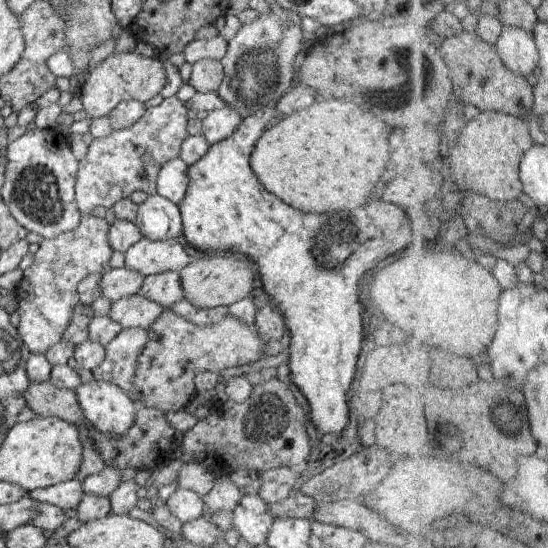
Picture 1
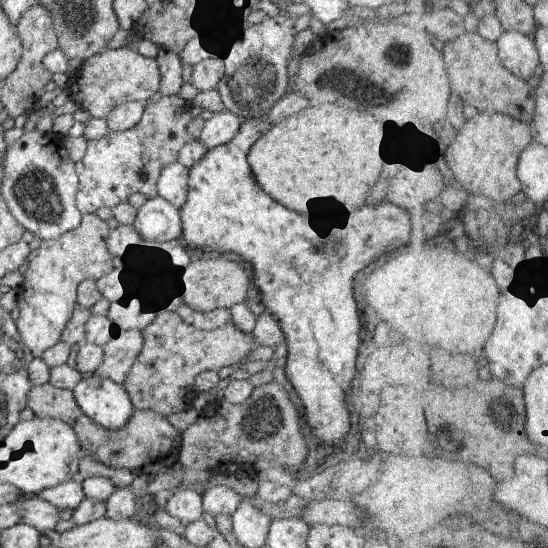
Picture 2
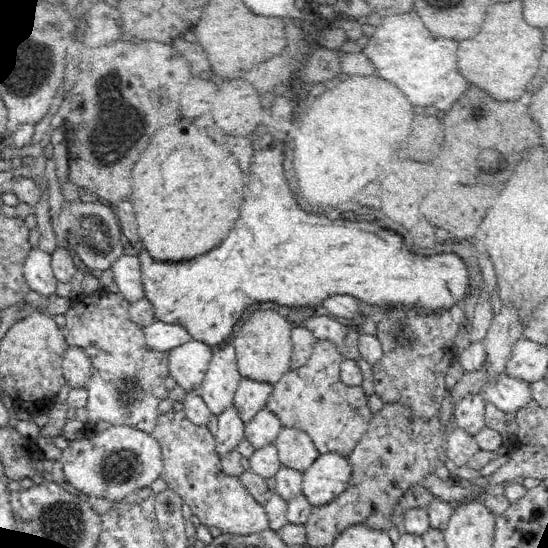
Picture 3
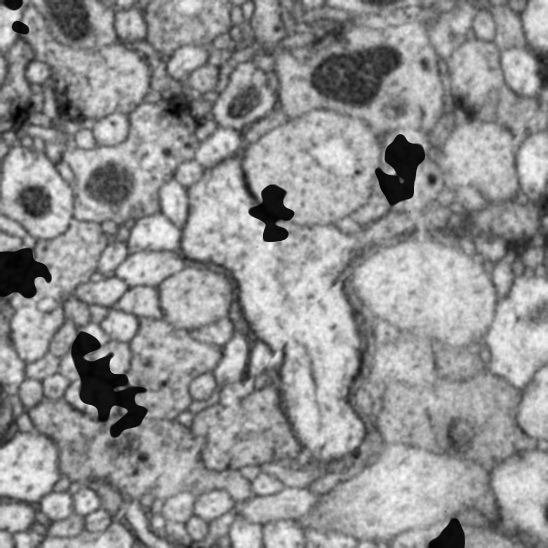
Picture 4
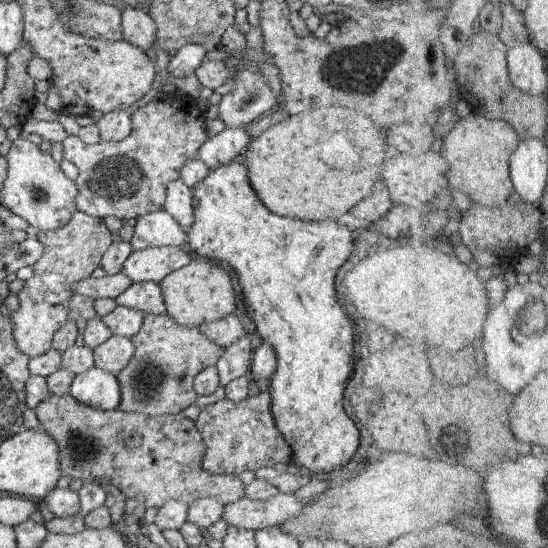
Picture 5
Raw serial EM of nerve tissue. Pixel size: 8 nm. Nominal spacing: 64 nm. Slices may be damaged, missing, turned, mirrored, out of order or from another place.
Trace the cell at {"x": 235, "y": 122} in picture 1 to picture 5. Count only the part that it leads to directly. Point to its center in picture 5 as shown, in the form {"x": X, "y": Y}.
{"x": 233, "y": 143}

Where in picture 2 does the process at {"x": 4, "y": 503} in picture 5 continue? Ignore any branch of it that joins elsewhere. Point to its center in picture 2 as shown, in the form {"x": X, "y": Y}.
{"x": 42, "y": 516}

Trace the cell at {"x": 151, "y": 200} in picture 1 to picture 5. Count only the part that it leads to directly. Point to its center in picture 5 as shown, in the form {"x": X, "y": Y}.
{"x": 156, "y": 229}

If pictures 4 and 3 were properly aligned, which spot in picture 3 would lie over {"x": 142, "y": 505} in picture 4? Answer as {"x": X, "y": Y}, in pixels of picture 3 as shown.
{"x": 448, "y": 485}

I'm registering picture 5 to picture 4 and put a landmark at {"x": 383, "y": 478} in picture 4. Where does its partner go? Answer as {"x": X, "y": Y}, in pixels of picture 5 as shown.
{"x": 378, "y": 483}

